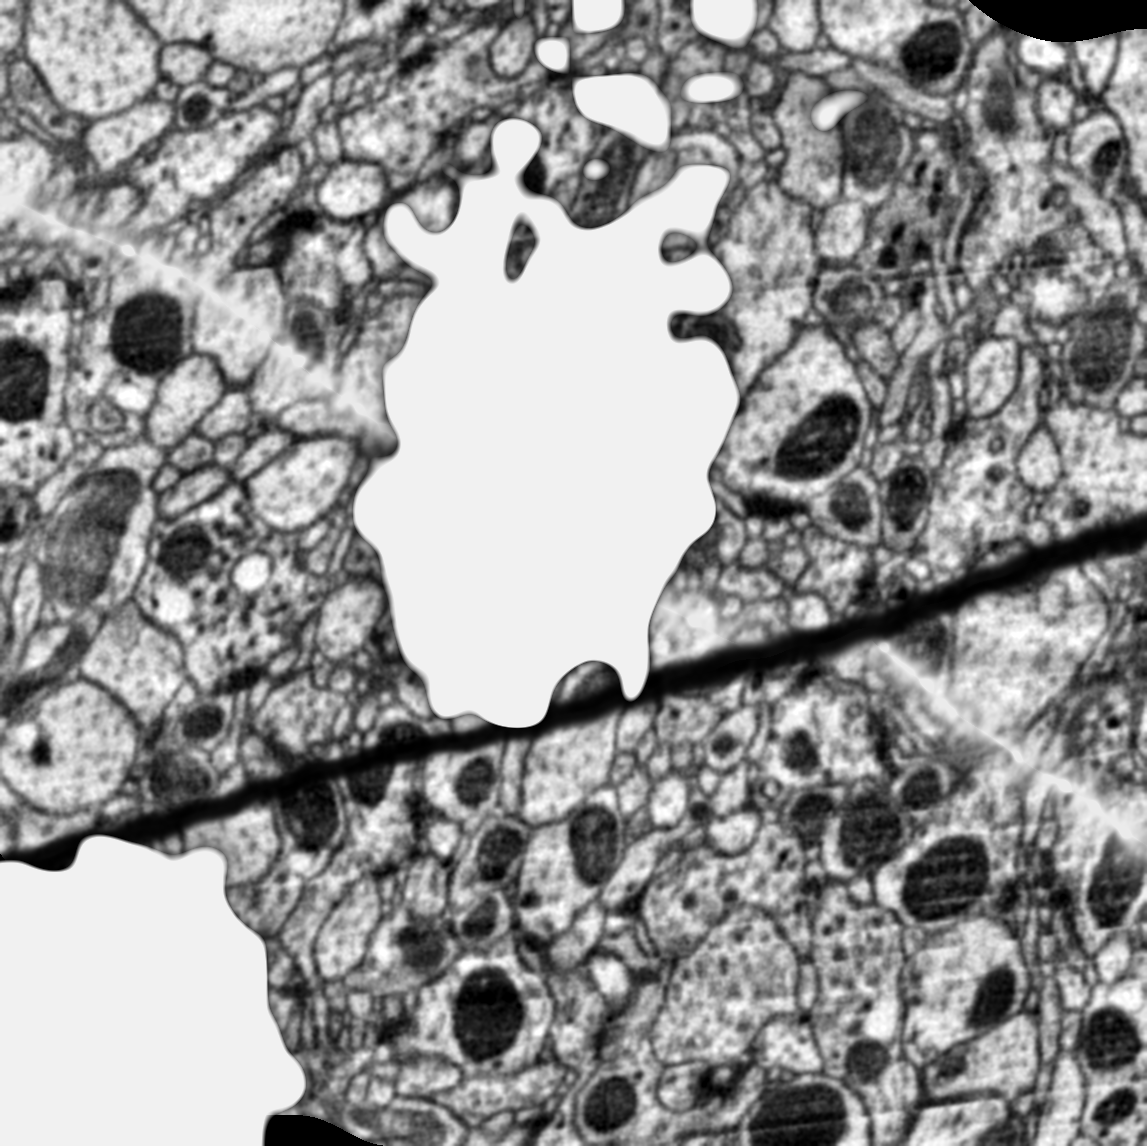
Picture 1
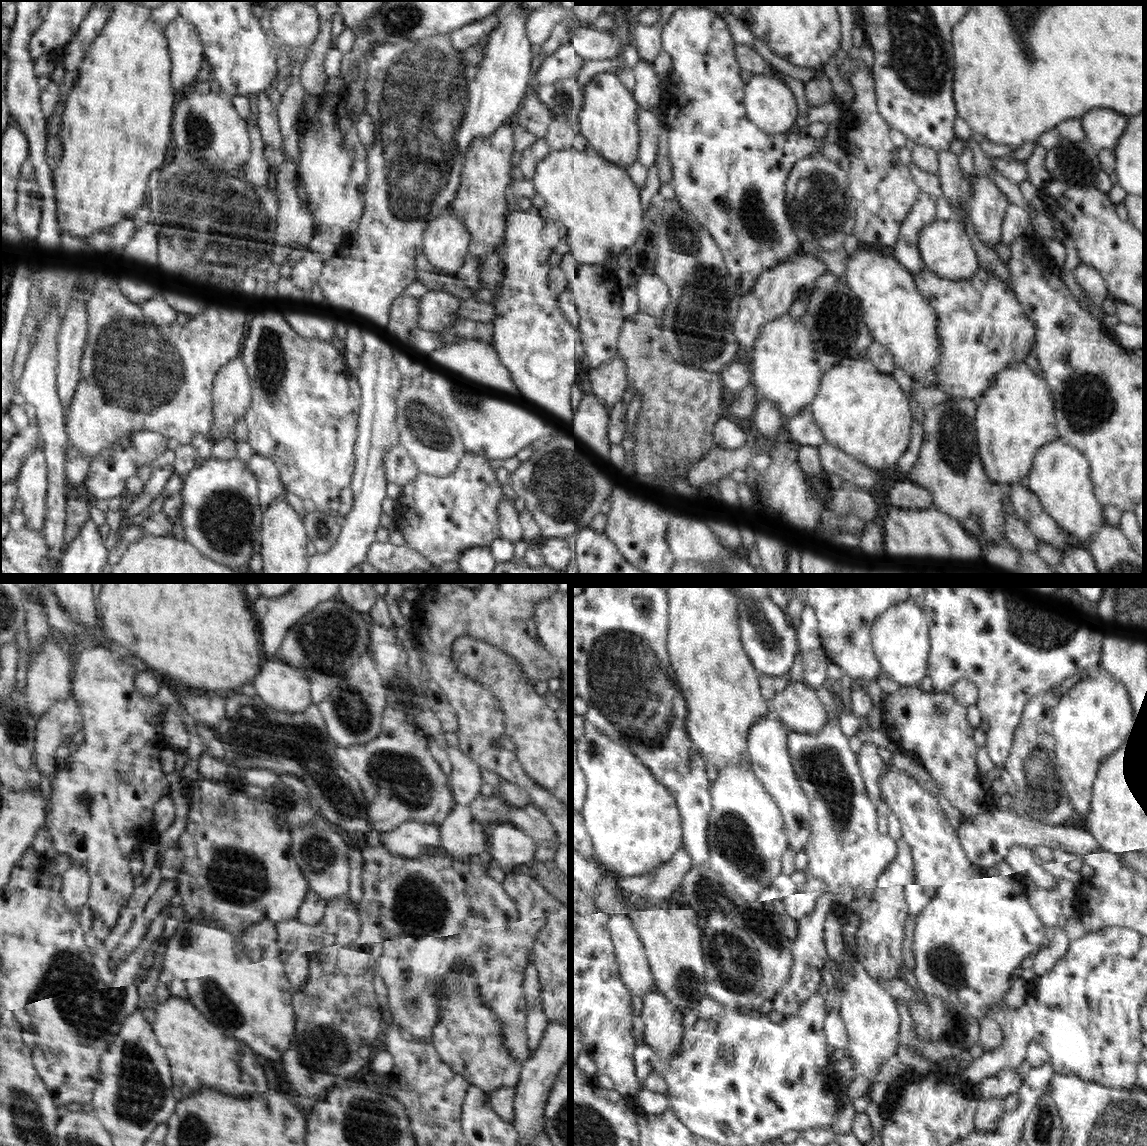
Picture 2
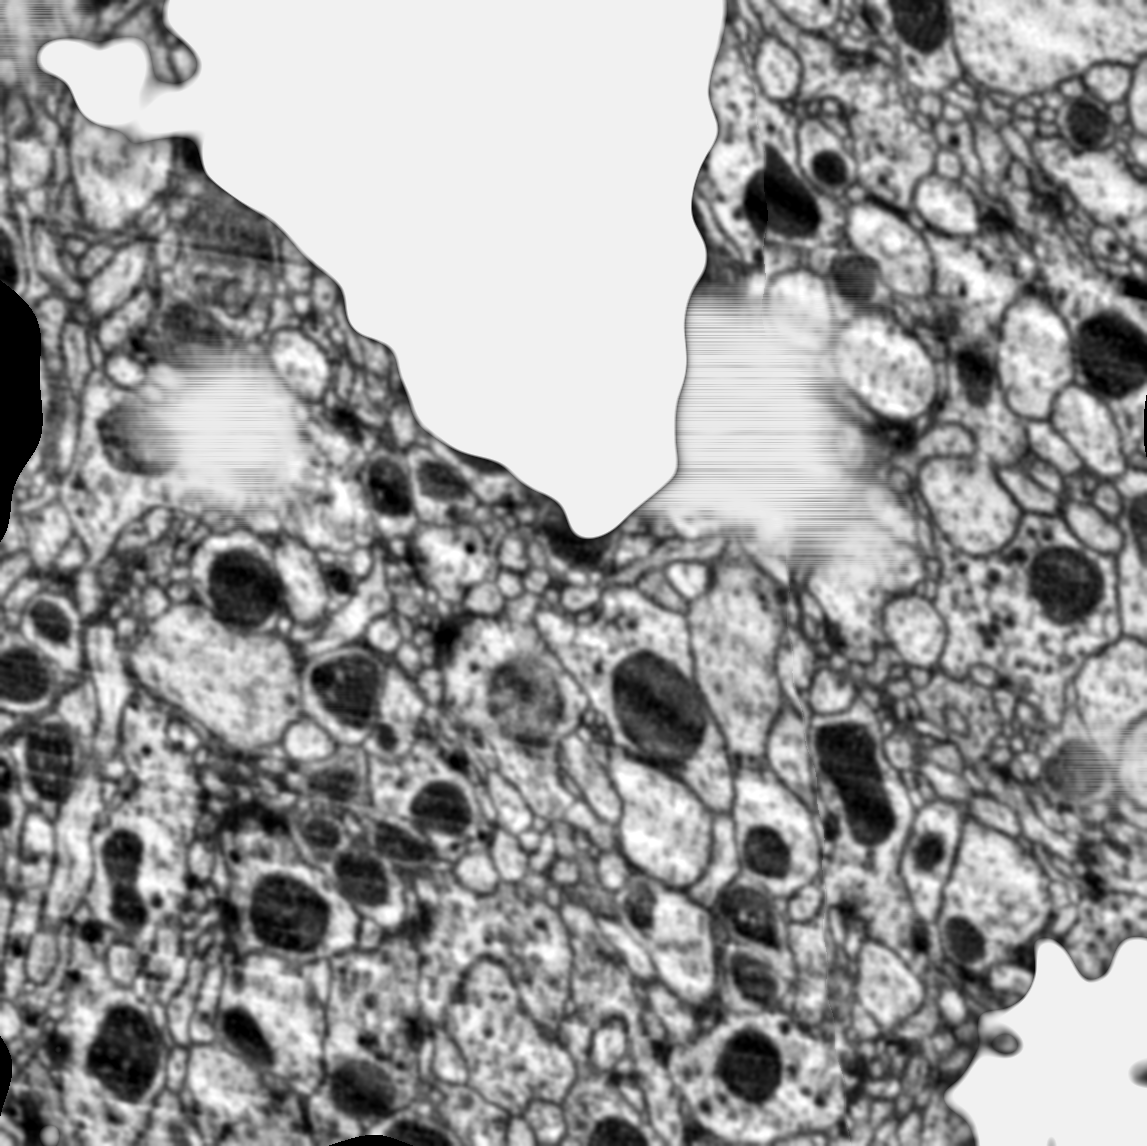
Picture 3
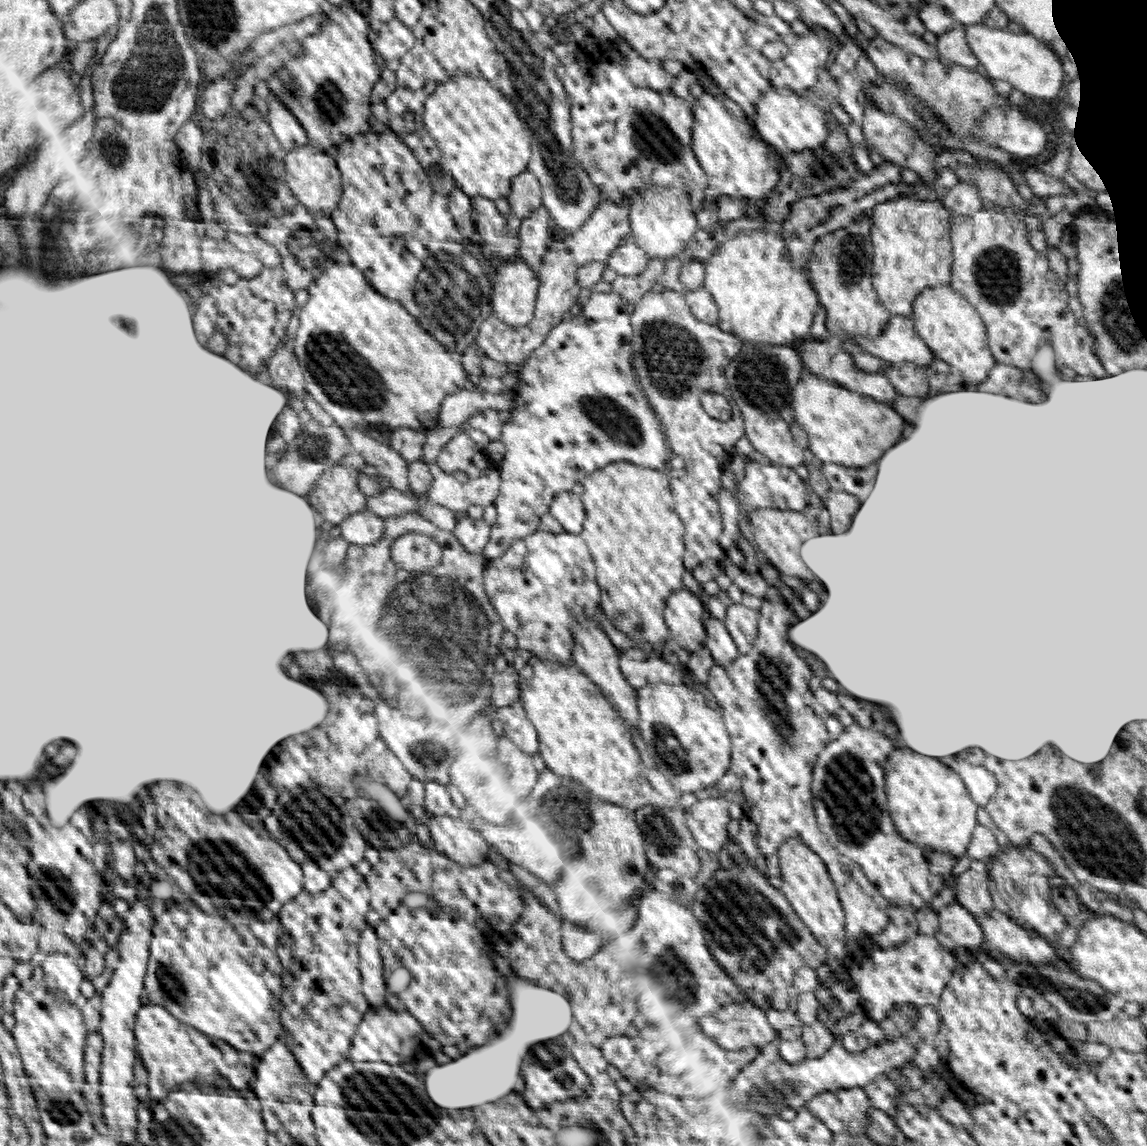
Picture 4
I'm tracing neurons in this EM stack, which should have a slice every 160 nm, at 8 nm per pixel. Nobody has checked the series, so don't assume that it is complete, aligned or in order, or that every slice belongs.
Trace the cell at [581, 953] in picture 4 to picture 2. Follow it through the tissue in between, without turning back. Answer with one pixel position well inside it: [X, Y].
[540, 1072]

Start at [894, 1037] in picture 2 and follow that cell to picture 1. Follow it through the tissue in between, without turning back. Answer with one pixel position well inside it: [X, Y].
[340, 945]

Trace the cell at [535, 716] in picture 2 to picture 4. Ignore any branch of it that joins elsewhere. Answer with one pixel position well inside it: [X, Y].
[517, 725]

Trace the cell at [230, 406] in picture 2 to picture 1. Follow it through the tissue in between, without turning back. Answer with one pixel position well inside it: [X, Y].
[1037, 465]

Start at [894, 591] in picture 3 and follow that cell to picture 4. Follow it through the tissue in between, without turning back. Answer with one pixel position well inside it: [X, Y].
[775, 486]

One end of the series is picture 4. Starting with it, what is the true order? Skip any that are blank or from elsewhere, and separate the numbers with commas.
4, 1, 3, 2

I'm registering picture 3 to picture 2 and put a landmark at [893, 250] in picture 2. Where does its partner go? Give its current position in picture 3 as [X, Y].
[907, 214]

